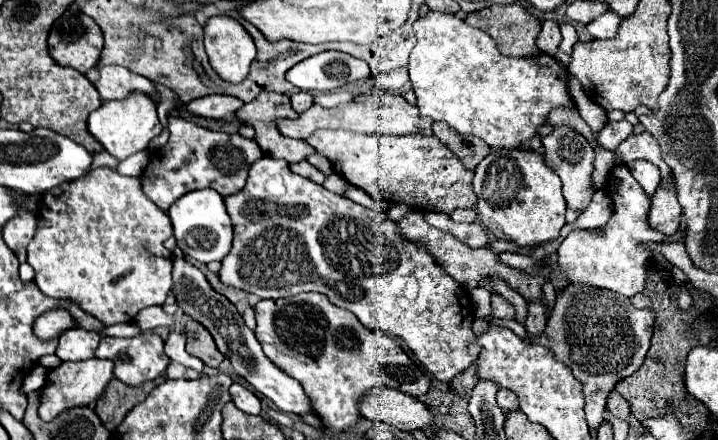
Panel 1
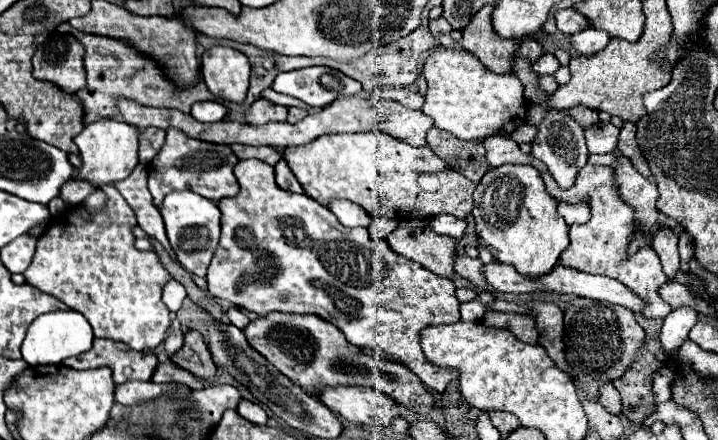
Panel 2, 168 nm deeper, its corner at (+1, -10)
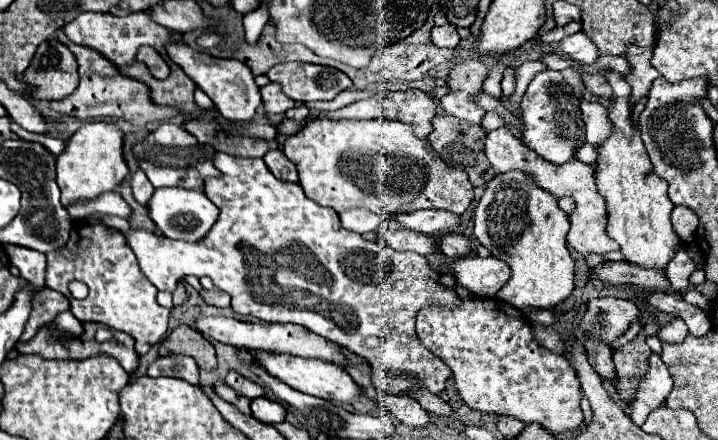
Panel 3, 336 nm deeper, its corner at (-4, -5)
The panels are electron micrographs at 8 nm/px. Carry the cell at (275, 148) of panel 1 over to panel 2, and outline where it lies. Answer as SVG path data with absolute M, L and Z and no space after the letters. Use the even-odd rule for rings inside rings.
M256 100L250 110L246 112L246 122L248 124L266 124L266 122L286 122L288 108L278 106L270 100Z

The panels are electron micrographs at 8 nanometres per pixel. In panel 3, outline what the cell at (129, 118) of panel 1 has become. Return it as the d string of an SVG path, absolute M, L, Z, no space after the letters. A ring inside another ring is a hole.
M83 123L69 139L65 151L55 159L57 185L61 189L61 203L69 207L77 201L97 199L101 193L113 191L129 173L123 161L123 133L113 123Z

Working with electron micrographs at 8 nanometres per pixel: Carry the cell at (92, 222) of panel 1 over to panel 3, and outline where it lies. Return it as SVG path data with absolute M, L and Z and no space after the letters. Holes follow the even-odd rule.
M87 221L73 225L67 245L47 255L47 287L63 293L71 301L71 313L75 317L97 317L79 321L97 321L131 335L137 343L137 355L145 355L167 331L169 309L157 303L155 285L143 277L123 235L119 231L111 233L105 225L91 225ZM71 281L83 281L89 287L89 297L83 301L75 299L69 293Z

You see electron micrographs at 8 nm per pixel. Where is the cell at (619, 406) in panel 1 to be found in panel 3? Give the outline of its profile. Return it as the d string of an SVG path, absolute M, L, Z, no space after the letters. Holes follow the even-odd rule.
M587 337L585 341L585 351L587 351L587 359L593 365L593 369L607 381L611 381L611 377L617 377L615 367L613 367L613 359L611 359L611 349L607 343L597 341L595 337Z

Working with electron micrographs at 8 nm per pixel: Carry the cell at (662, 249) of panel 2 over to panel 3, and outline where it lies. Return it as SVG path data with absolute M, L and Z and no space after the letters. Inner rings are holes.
M679 249L679 253L677 253L677 257L673 257L671 259L671 265L667 265L667 269L665 269L665 275L667 275L667 279L669 279L669 283L671 283L671 289L675 291L675 293L685 293L687 289L689 289L689 277L691 277L691 273L695 271L697 267L695 267L695 263L691 261L691 257L687 255L687 251L683 251L683 249Z

